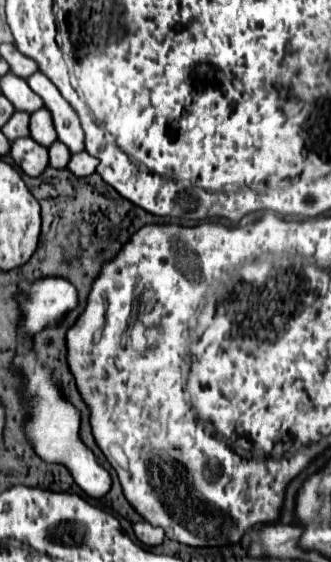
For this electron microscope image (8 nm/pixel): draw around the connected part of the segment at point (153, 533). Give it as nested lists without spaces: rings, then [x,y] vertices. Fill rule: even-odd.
[[[137,522],[137,524],[133,526],[133,530],[135,530],[137,540],[143,542],[145,546],[157,546],[157,544],[161,544],[163,538],[165,538],[163,530],[151,526],[149,522]]]

